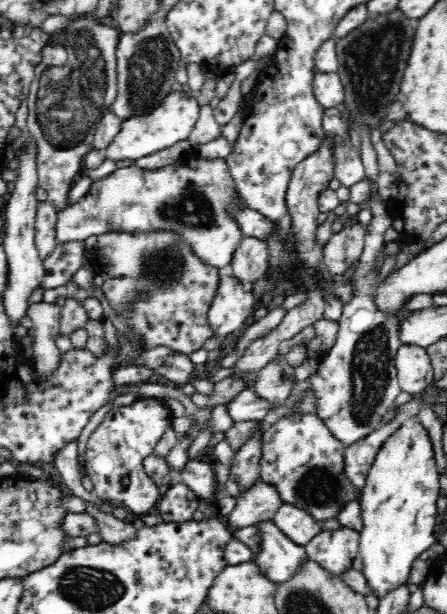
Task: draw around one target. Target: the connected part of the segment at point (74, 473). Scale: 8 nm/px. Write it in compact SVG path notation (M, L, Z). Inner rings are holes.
M77 439L65 445L63 452L57 456L55 467L59 470L61 477L67 487L72 491L71 495L80 497L83 500L91 500L98 505L110 504L110 500L100 498L96 492L87 491L82 483L83 475L78 465L78 441Z

